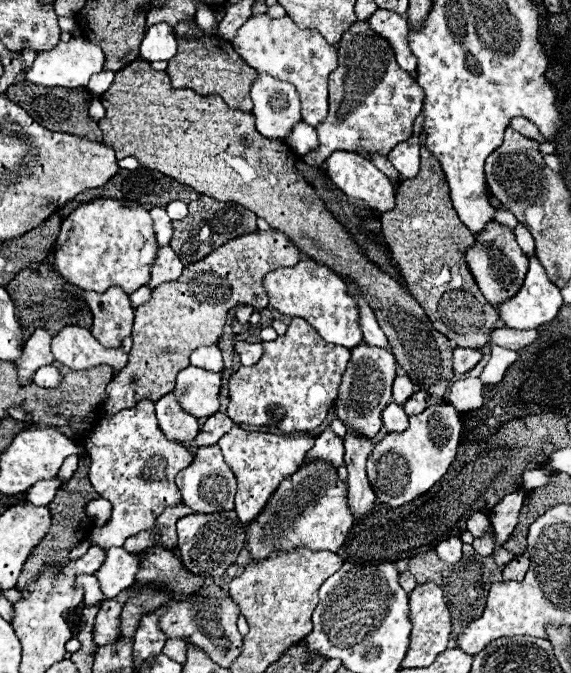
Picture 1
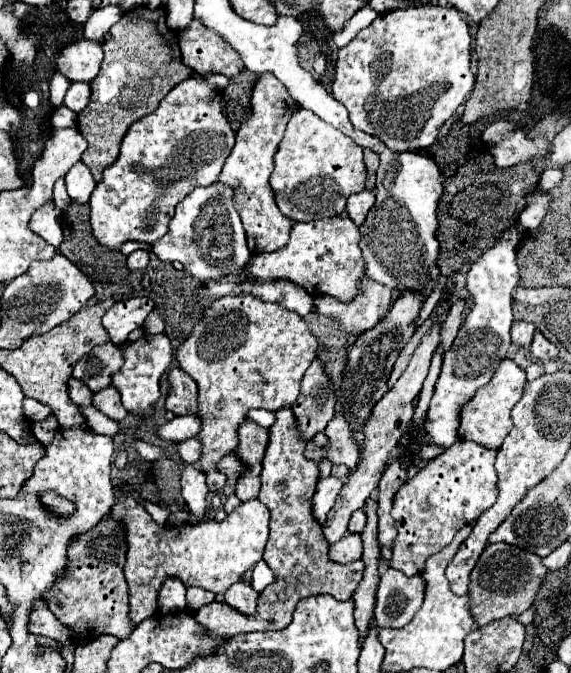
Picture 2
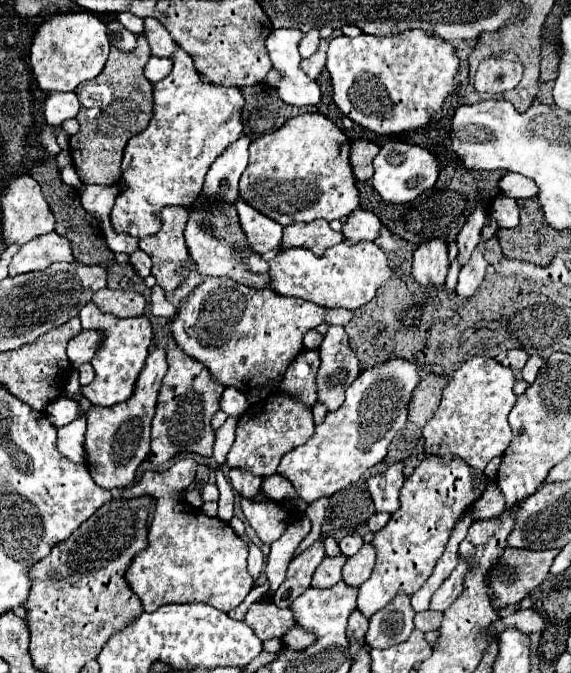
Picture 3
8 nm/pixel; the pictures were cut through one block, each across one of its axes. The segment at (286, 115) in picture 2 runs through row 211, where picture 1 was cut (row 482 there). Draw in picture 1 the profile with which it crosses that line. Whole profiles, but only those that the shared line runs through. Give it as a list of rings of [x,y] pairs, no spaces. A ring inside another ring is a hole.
[[[234,426],[228,434],[224,434],[218,440],[218,446],[222,450],[222,456],[226,464],[230,464],[236,480],[238,480],[238,492],[236,492],[236,514],[240,522],[248,524],[252,522],[262,508],[266,506],[266,500],[270,494],[278,488],[284,476],[292,476],[306,460],[306,452],[312,448],[314,438],[288,438],[288,436],[276,436],[276,434],[264,434],[264,432],[248,432],[240,426]]]

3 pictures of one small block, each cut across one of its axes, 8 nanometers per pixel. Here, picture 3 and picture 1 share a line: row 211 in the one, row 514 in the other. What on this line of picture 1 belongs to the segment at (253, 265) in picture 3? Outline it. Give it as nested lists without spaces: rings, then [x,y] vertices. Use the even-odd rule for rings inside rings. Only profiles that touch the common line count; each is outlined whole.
[[[216,512],[216,514],[190,514],[184,516],[176,522],[176,532],[178,532],[178,554],[182,564],[194,572],[196,576],[202,578],[220,578],[224,576],[226,568],[234,564],[236,556],[244,548],[246,534],[244,534],[244,524],[238,520],[236,512]]]

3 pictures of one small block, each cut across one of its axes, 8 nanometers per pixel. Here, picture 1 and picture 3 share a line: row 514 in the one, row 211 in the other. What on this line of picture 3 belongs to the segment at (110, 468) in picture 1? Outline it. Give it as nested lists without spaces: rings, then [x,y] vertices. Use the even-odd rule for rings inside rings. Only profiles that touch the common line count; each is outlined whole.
[[[146,18],[144,22],[146,22],[144,34],[148,38],[152,54],[160,56],[160,58],[170,58],[172,60],[172,70],[166,78],[152,84],[154,114],[150,118],[150,124],[144,132],[130,138],[128,146],[124,150],[122,178],[126,180],[128,188],[116,198],[110,220],[112,220],[112,228],[118,234],[130,234],[134,238],[152,236],[160,230],[162,222],[160,222],[158,214],[164,206],[190,206],[194,202],[194,198],[202,190],[204,176],[206,176],[206,170],[210,168],[210,164],[232,142],[236,142],[240,138],[240,134],[242,134],[242,108],[244,108],[244,98],[242,98],[238,88],[226,88],[226,86],[216,86],[216,84],[202,82],[202,78],[198,76],[198,72],[194,68],[194,62],[192,62],[190,54],[176,46],[170,32],[154,18]]]

